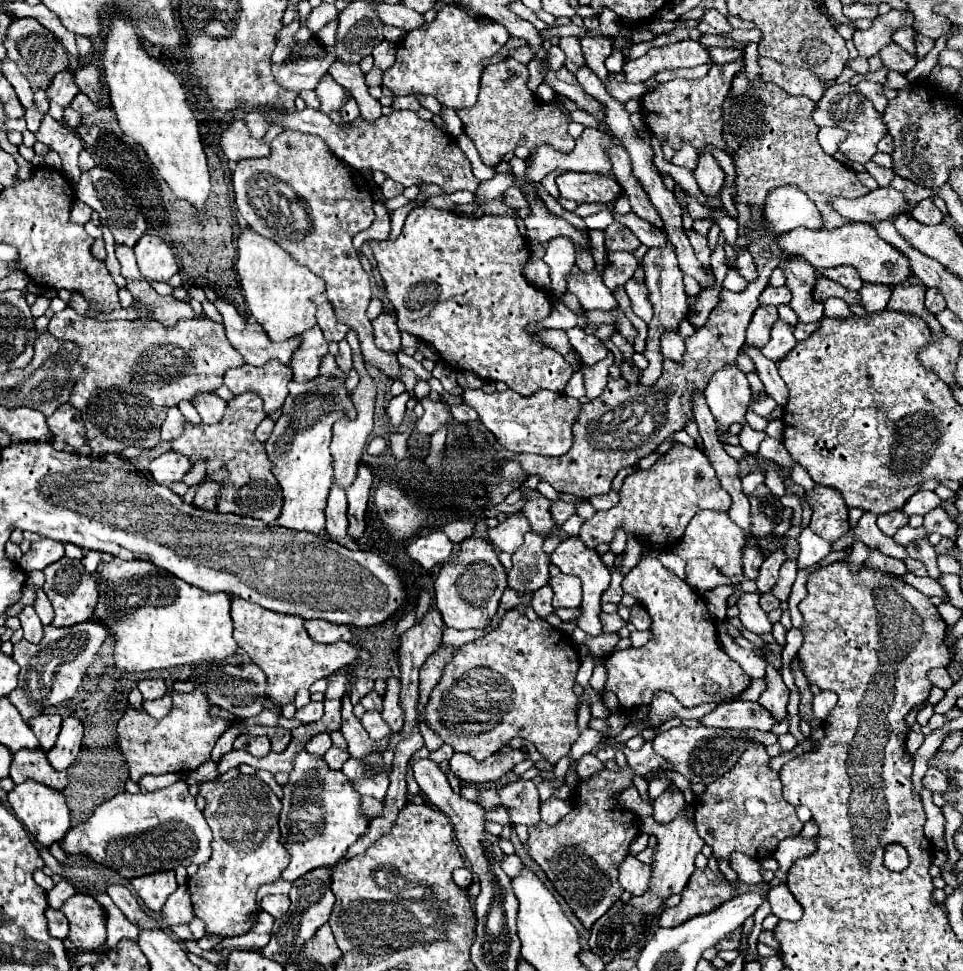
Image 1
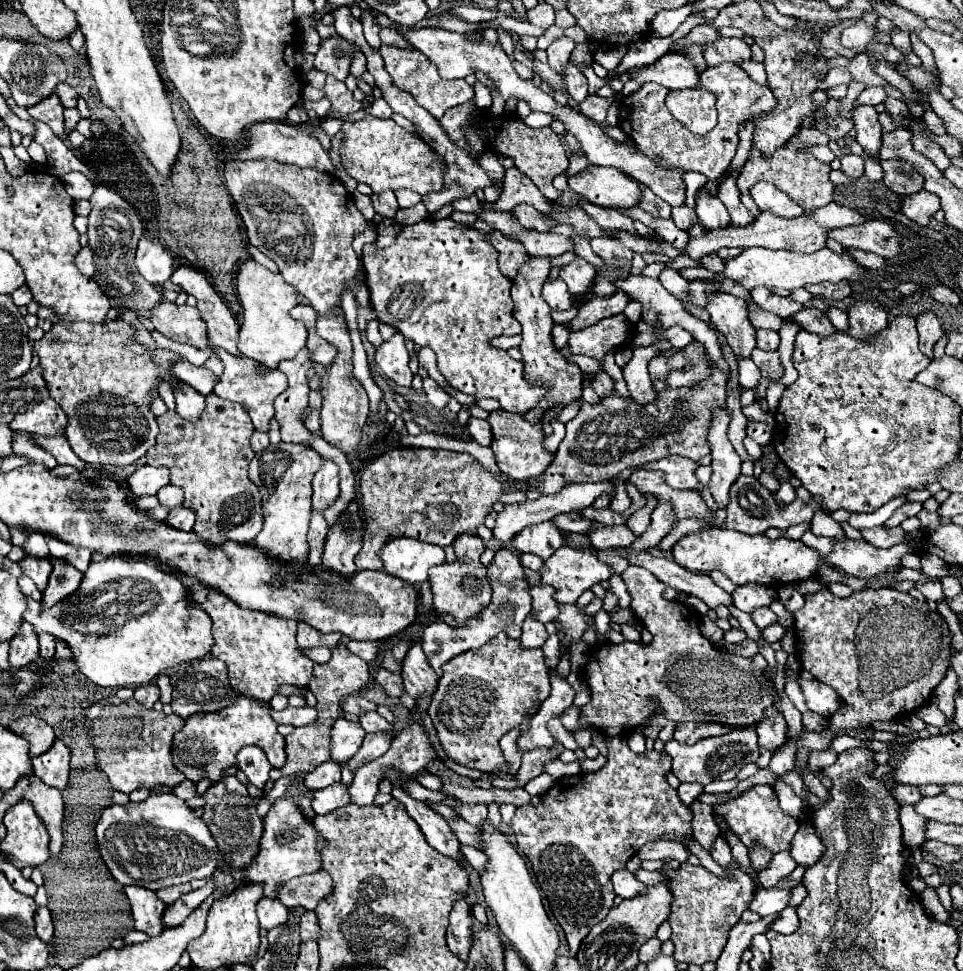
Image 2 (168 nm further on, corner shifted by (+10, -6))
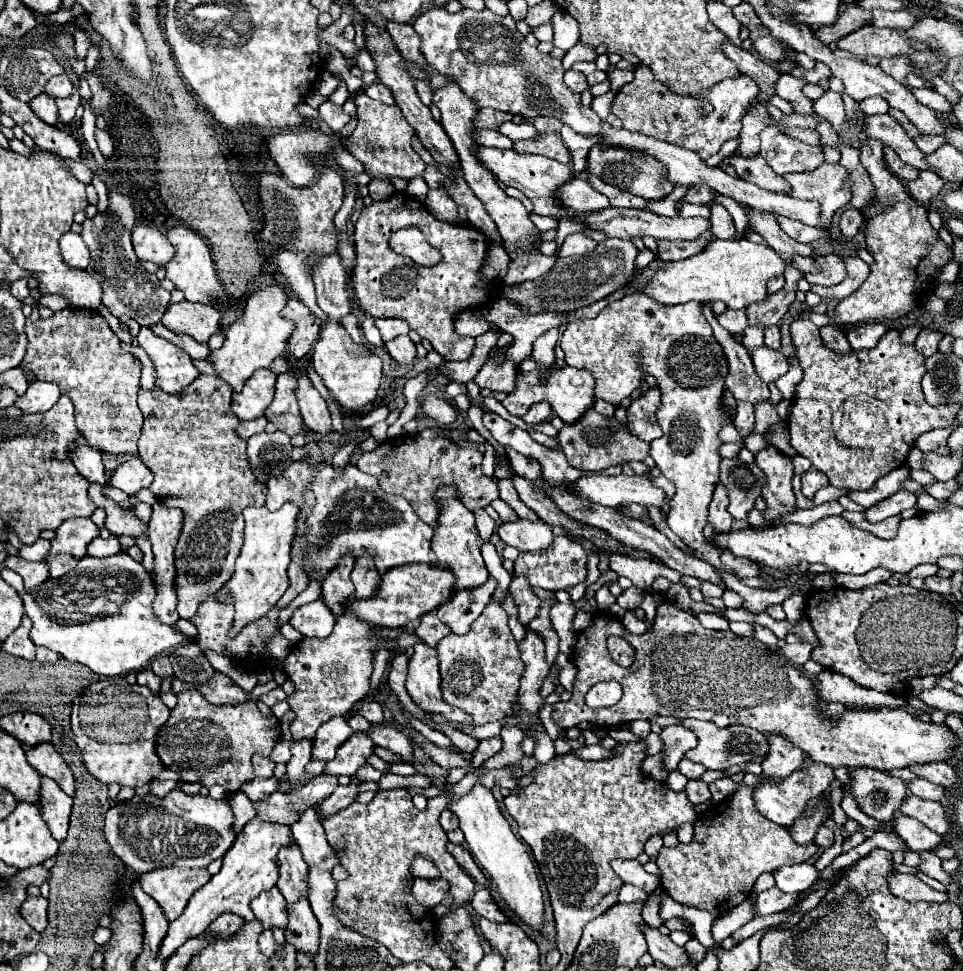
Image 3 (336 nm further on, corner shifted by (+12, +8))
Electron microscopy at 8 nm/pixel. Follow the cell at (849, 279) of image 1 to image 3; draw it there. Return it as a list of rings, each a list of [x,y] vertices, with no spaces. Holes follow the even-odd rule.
[[[825,255],[825,257],[817,257],[821,271],[817,275],[805,275],[805,279],[811,285],[823,285],[823,287],[831,287],[843,281],[845,277],[845,263],[839,255]]]

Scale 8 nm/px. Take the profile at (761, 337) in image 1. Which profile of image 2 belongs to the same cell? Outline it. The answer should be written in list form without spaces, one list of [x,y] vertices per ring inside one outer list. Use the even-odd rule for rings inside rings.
[[[757,329],[757,347],[765,349],[765,351],[777,351],[779,333],[767,331],[767,329]]]

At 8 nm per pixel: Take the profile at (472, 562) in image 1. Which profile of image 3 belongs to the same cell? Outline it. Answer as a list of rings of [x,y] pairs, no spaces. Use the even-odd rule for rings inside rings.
[[[441,487],[435,493],[435,499],[439,499],[443,503],[441,513],[439,513],[439,527],[435,529],[433,541],[431,541],[431,549],[437,557],[439,565],[449,565],[453,579],[455,579],[455,589],[475,589],[479,585],[483,585],[489,579],[487,567],[483,563],[481,557],[481,537],[475,525],[475,517],[471,511],[467,511],[467,507],[457,501],[455,497],[455,487]]]

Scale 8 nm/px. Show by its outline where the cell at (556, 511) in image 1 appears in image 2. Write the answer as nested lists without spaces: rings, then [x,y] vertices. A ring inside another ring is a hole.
[[[565,513],[565,515],[557,515],[557,519],[553,519],[555,527],[565,531],[565,533],[583,533],[587,535],[589,531],[595,529],[591,519],[585,519],[583,515],[573,515],[573,513]]]

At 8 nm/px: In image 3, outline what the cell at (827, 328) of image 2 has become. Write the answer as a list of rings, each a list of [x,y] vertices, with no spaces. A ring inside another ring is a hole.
[[[823,325],[819,331],[821,331],[821,337],[823,337],[823,343],[829,349],[833,349],[837,353],[849,353],[851,351],[851,345],[849,345],[845,333],[835,329],[835,325]]]

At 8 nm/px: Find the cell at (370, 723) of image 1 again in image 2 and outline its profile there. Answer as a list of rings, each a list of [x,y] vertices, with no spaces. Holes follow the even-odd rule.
[[[337,719],[337,723],[331,729],[331,761],[343,763],[349,761],[357,747],[361,747],[361,739],[365,737],[365,731],[361,731],[359,723],[351,723],[347,719]]]

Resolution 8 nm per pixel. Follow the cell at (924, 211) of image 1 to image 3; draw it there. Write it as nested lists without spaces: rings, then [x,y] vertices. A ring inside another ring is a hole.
[[[919,171],[919,177],[915,181],[909,181],[907,189],[909,189],[909,195],[917,203],[929,203],[929,199],[935,197],[941,191],[943,183],[945,181],[937,173],[933,173],[933,171]]]

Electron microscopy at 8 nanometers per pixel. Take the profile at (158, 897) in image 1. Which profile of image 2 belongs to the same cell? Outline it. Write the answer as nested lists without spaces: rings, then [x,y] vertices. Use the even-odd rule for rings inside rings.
[[[131,885],[131,887],[125,887],[125,893],[127,893],[131,909],[133,909],[133,921],[135,921],[133,929],[143,931],[149,937],[161,935],[161,931],[165,929],[165,925],[163,925],[165,903],[161,899],[157,899],[155,891]]]

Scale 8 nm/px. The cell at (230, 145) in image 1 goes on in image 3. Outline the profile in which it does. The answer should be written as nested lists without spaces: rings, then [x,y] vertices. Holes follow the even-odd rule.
[[[325,101],[317,111],[319,111],[323,123],[327,123],[335,133],[339,133],[339,131],[351,121],[351,117],[345,115],[345,113],[341,111],[341,107],[335,107],[331,101]]]

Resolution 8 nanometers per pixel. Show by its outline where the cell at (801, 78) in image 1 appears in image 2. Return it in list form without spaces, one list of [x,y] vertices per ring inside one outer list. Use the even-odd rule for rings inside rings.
[[[721,63],[709,67],[701,75],[701,85],[717,95],[719,123],[707,135],[693,135],[683,123],[673,119],[665,105],[667,87],[657,83],[645,83],[639,91],[627,95],[619,103],[619,127],[627,133],[631,141],[637,143],[645,155],[661,157],[665,167],[681,167],[685,171],[703,173],[707,179],[717,179],[725,173],[731,159],[735,157],[739,145],[739,129],[745,119],[755,117],[755,113],[765,113],[775,107],[775,95],[769,87],[757,85],[741,67],[733,63]]]

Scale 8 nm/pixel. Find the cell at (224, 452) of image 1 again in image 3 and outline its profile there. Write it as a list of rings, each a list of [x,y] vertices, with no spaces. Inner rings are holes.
[[[199,375],[181,395],[169,395],[161,389],[139,391],[139,409],[145,417],[145,425],[139,437],[139,457],[155,473],[151,491],[169,507],[179,507],[185,513],[185,527],[175,549],[177,567],[177,613],[183,619],[191,619],[197,605],[205,595],[221,589],[233,575],[235,559],[243,543],[243,509],[249,505],[263,505],[267,487],[257,481],[251,473],[245,447],[247,443],[237,435],[241,423],[235,413],[231,413],[231,387],[219,381],[215,375]]]

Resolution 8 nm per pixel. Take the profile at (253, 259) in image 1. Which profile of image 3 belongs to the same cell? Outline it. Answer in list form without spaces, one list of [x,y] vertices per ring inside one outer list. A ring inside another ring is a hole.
[[[257,285],[257,289],[247,297],[243,315],[225,329],[225,343],[221,349],[213,351],[207,359],[215,365],[217,377],[227,381],[233,391],[241,391],[243,383],[261,367],[269,367],[275,357],[287,353],[287,341],[295,329],[293,321],[281,317],[281,309],[287,303],[287,291],[283,285]]]

